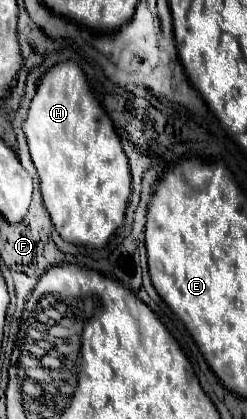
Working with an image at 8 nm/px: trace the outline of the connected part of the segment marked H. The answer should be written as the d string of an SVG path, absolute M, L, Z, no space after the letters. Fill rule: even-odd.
M62 61L54 65L38 83L36 95L30 101L28 113L22 123L24 135L30 145L30 155L40 177L44 205L62 239L76 245L104 247L110 235L122 225L124 211L130 197L132 181L130 181L128 157L114 131L112 119L108 119L108 123L104 119L108 119L108 113L94 97L80 65L76 61Z

